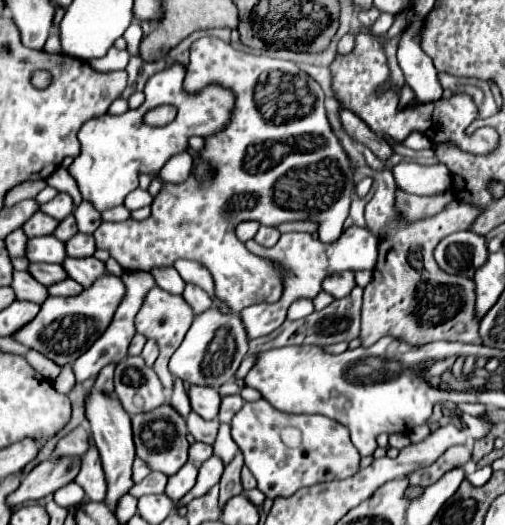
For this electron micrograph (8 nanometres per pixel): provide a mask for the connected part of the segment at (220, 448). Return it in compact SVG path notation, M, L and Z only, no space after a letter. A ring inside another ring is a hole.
M222 424L220 432L218 432L218 440L214 442L214 454L216 454L224 464L228 464L228 462L238 454L238 446L236 446L236 442L234 442L232 436L230 436L230 426L228 426L228 424Z

